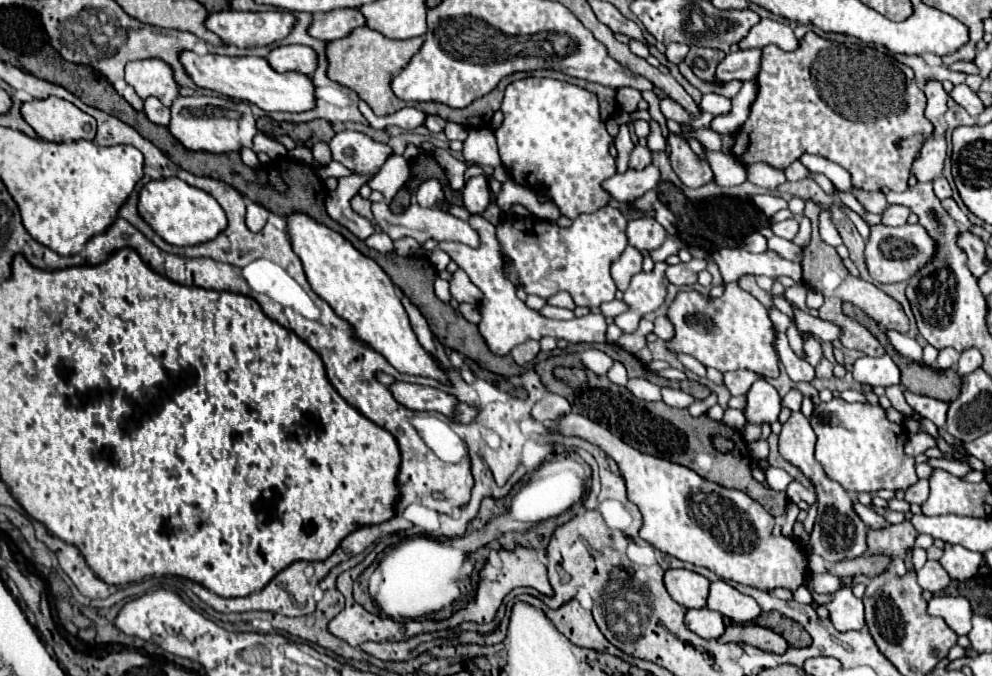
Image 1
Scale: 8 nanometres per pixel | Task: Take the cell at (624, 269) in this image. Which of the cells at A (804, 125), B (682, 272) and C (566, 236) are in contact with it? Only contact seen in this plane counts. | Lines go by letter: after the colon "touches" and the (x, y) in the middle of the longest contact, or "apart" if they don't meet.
A: apart
B: apart
C: touches (611, 266)

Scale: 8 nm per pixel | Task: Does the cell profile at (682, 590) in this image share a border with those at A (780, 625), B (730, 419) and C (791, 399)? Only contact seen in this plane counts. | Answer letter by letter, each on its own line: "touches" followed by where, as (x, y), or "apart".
A: apart
B: apart
C: apart

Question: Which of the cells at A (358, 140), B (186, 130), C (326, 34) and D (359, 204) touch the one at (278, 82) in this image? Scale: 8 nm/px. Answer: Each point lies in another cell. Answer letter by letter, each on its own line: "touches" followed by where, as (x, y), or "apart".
A: apart
B: touches (236, 100)
C: apart
D: apart

